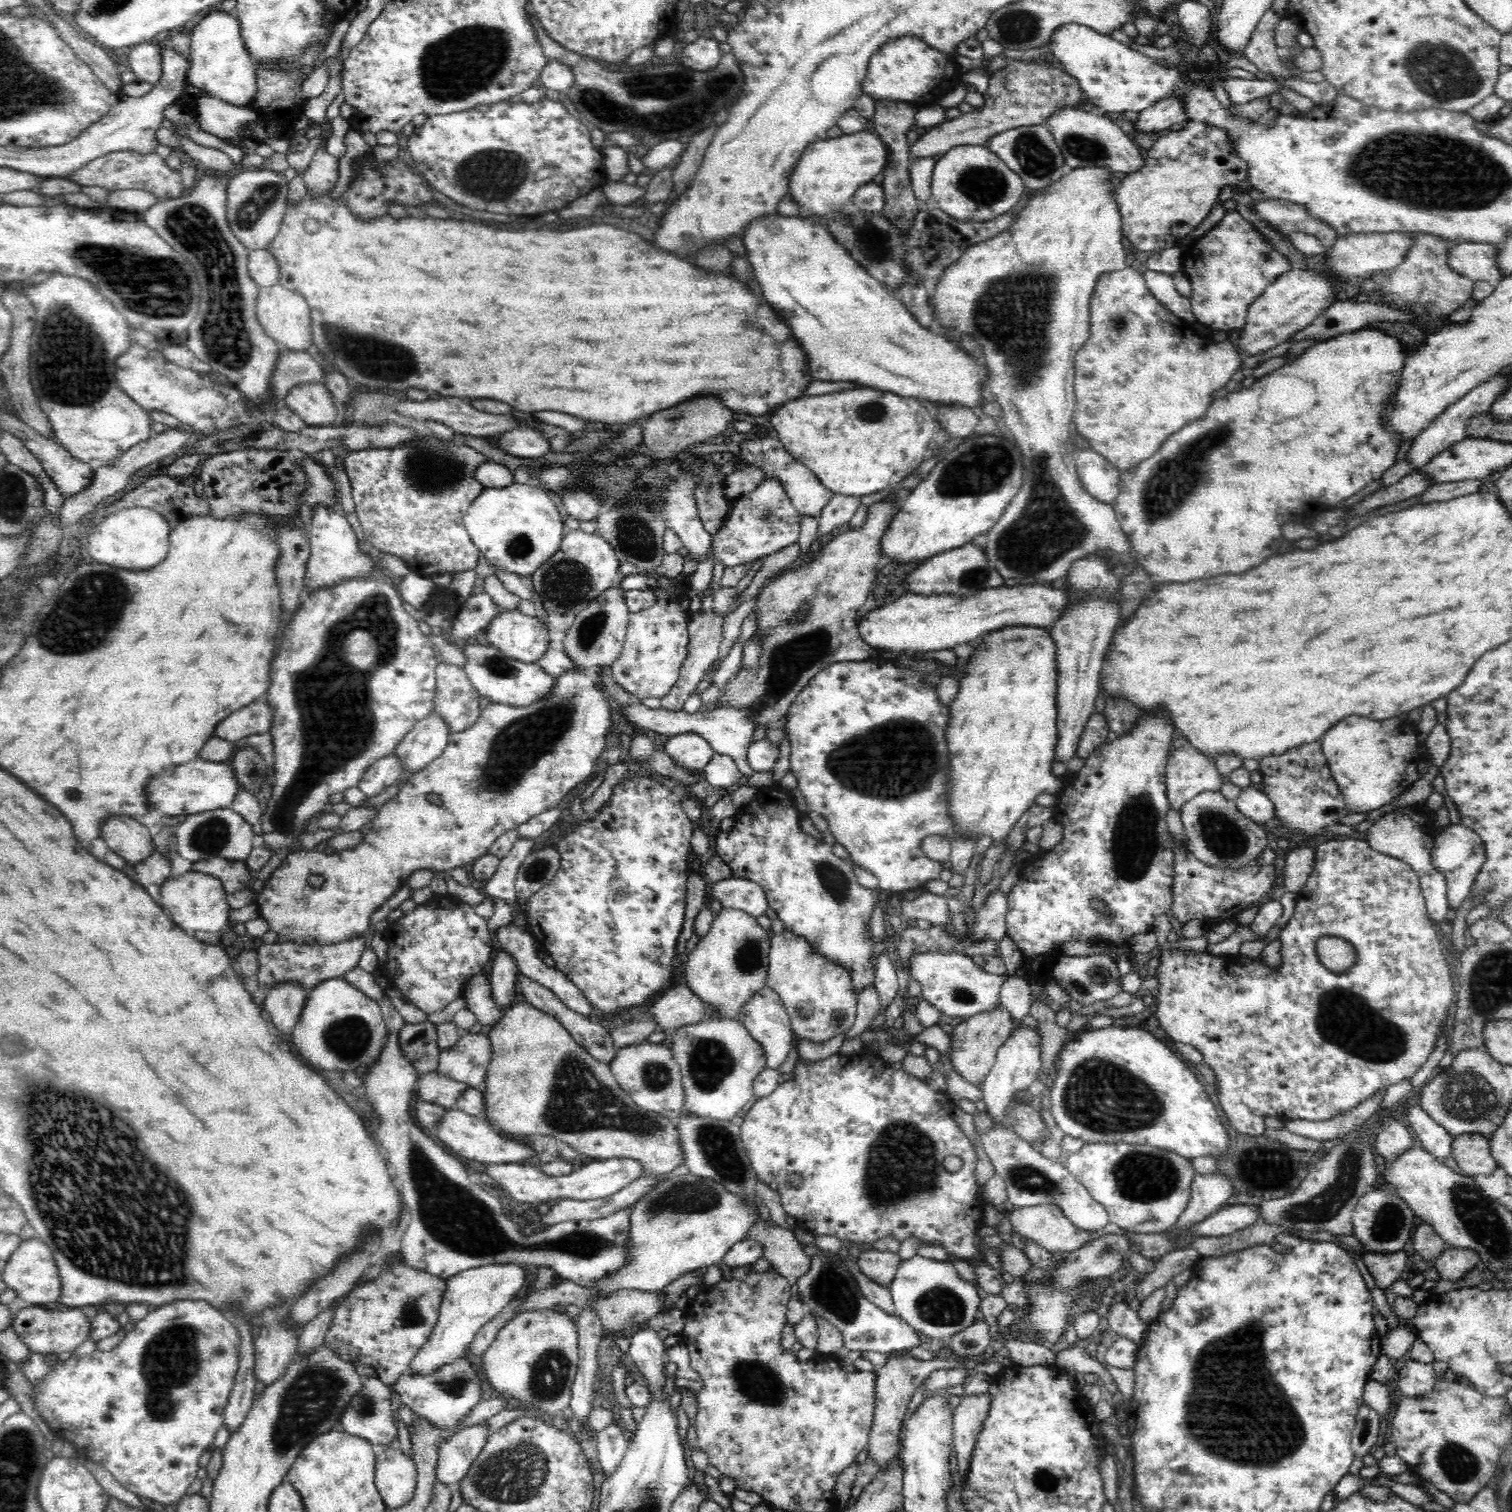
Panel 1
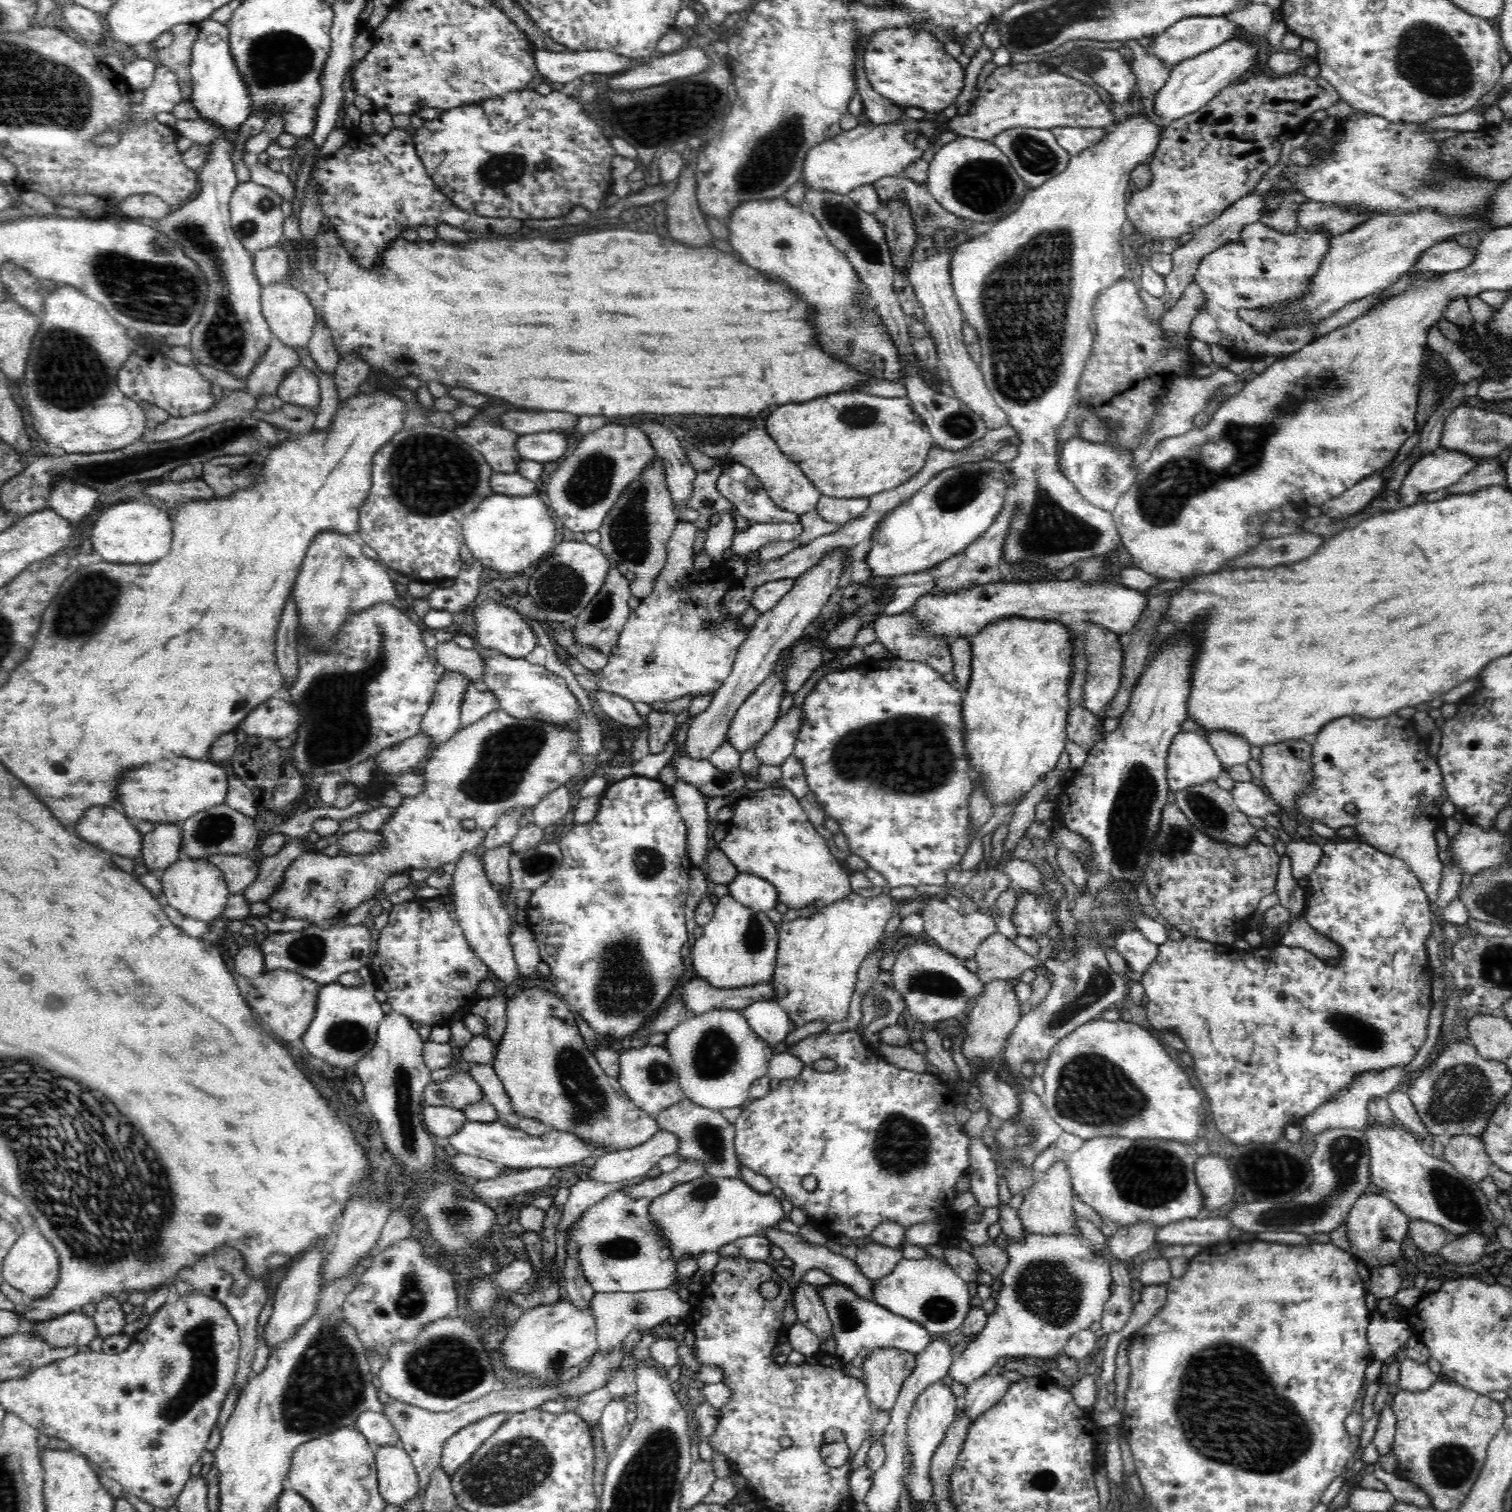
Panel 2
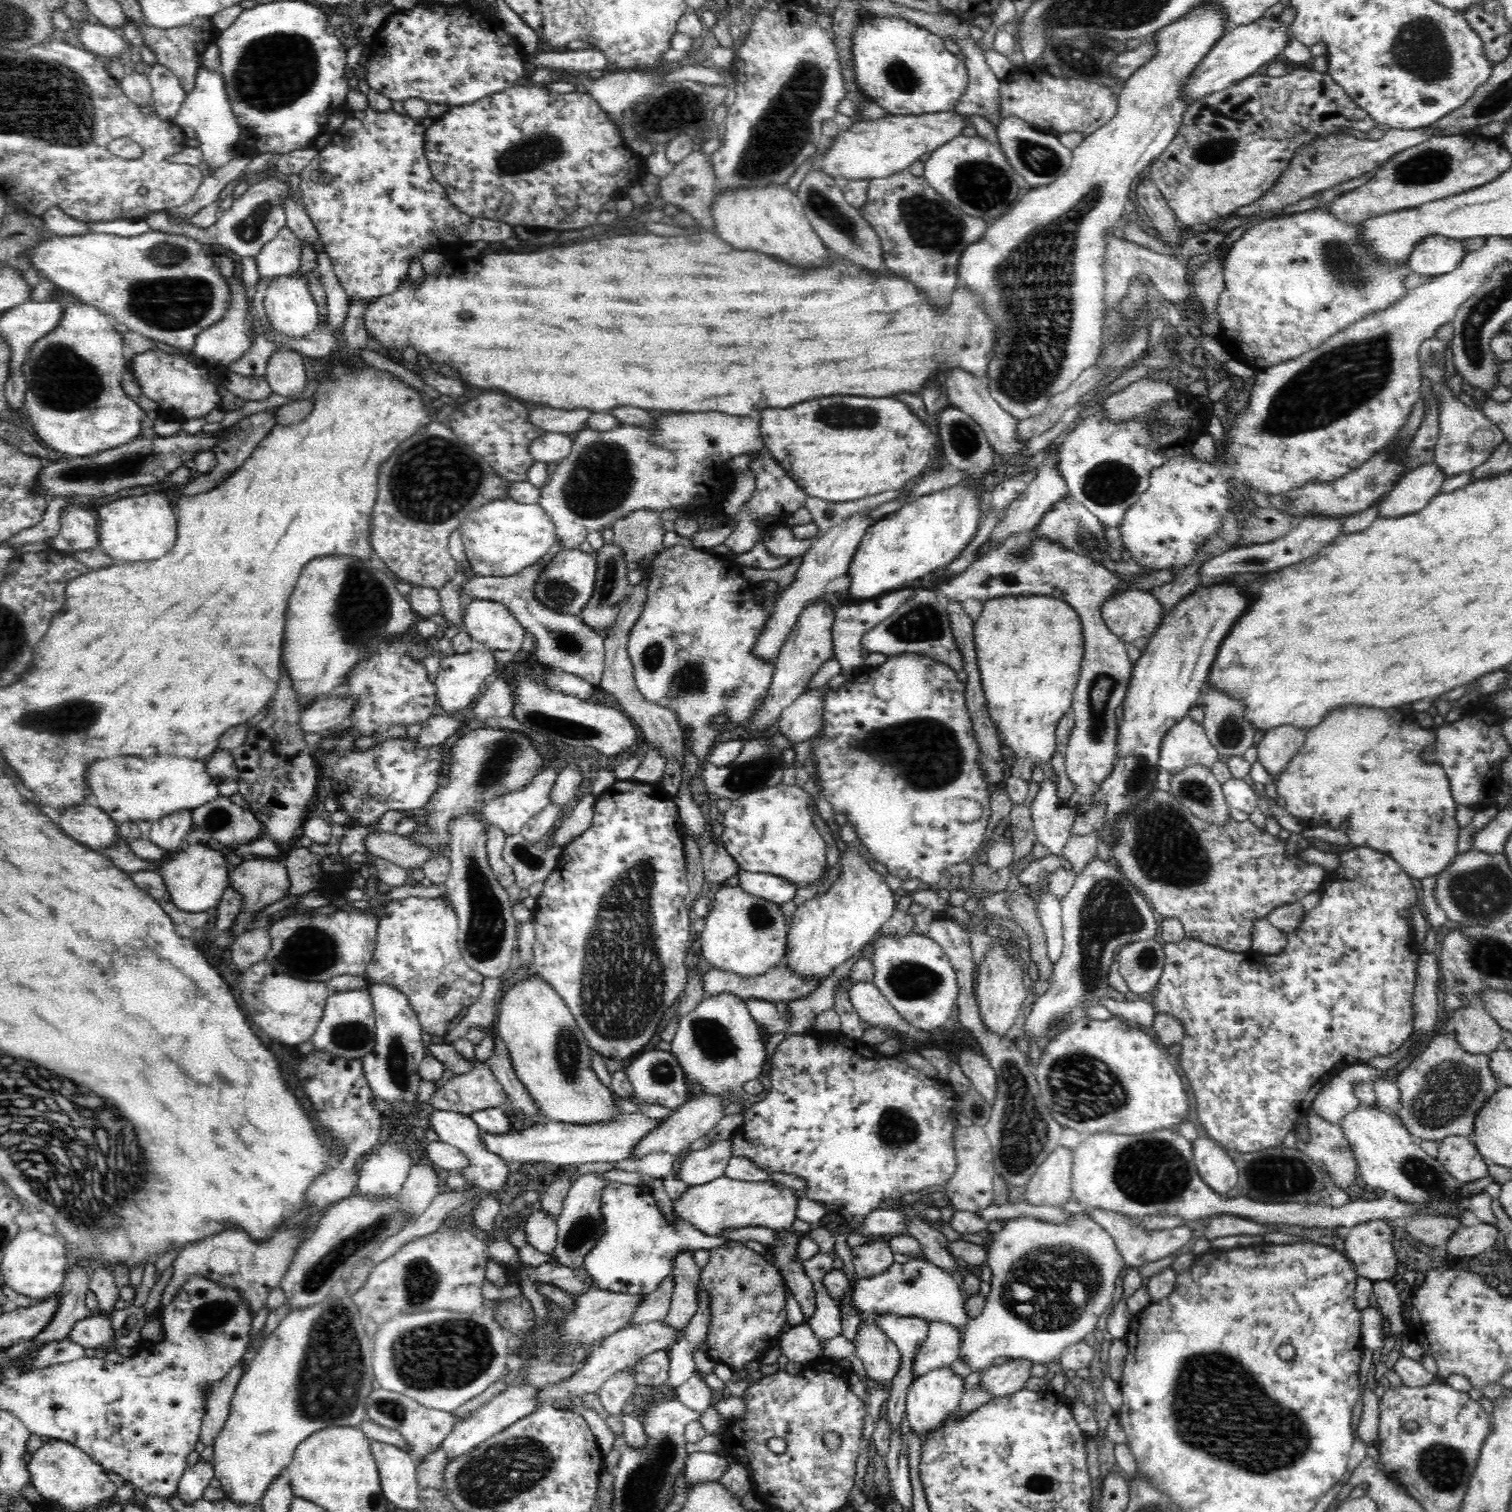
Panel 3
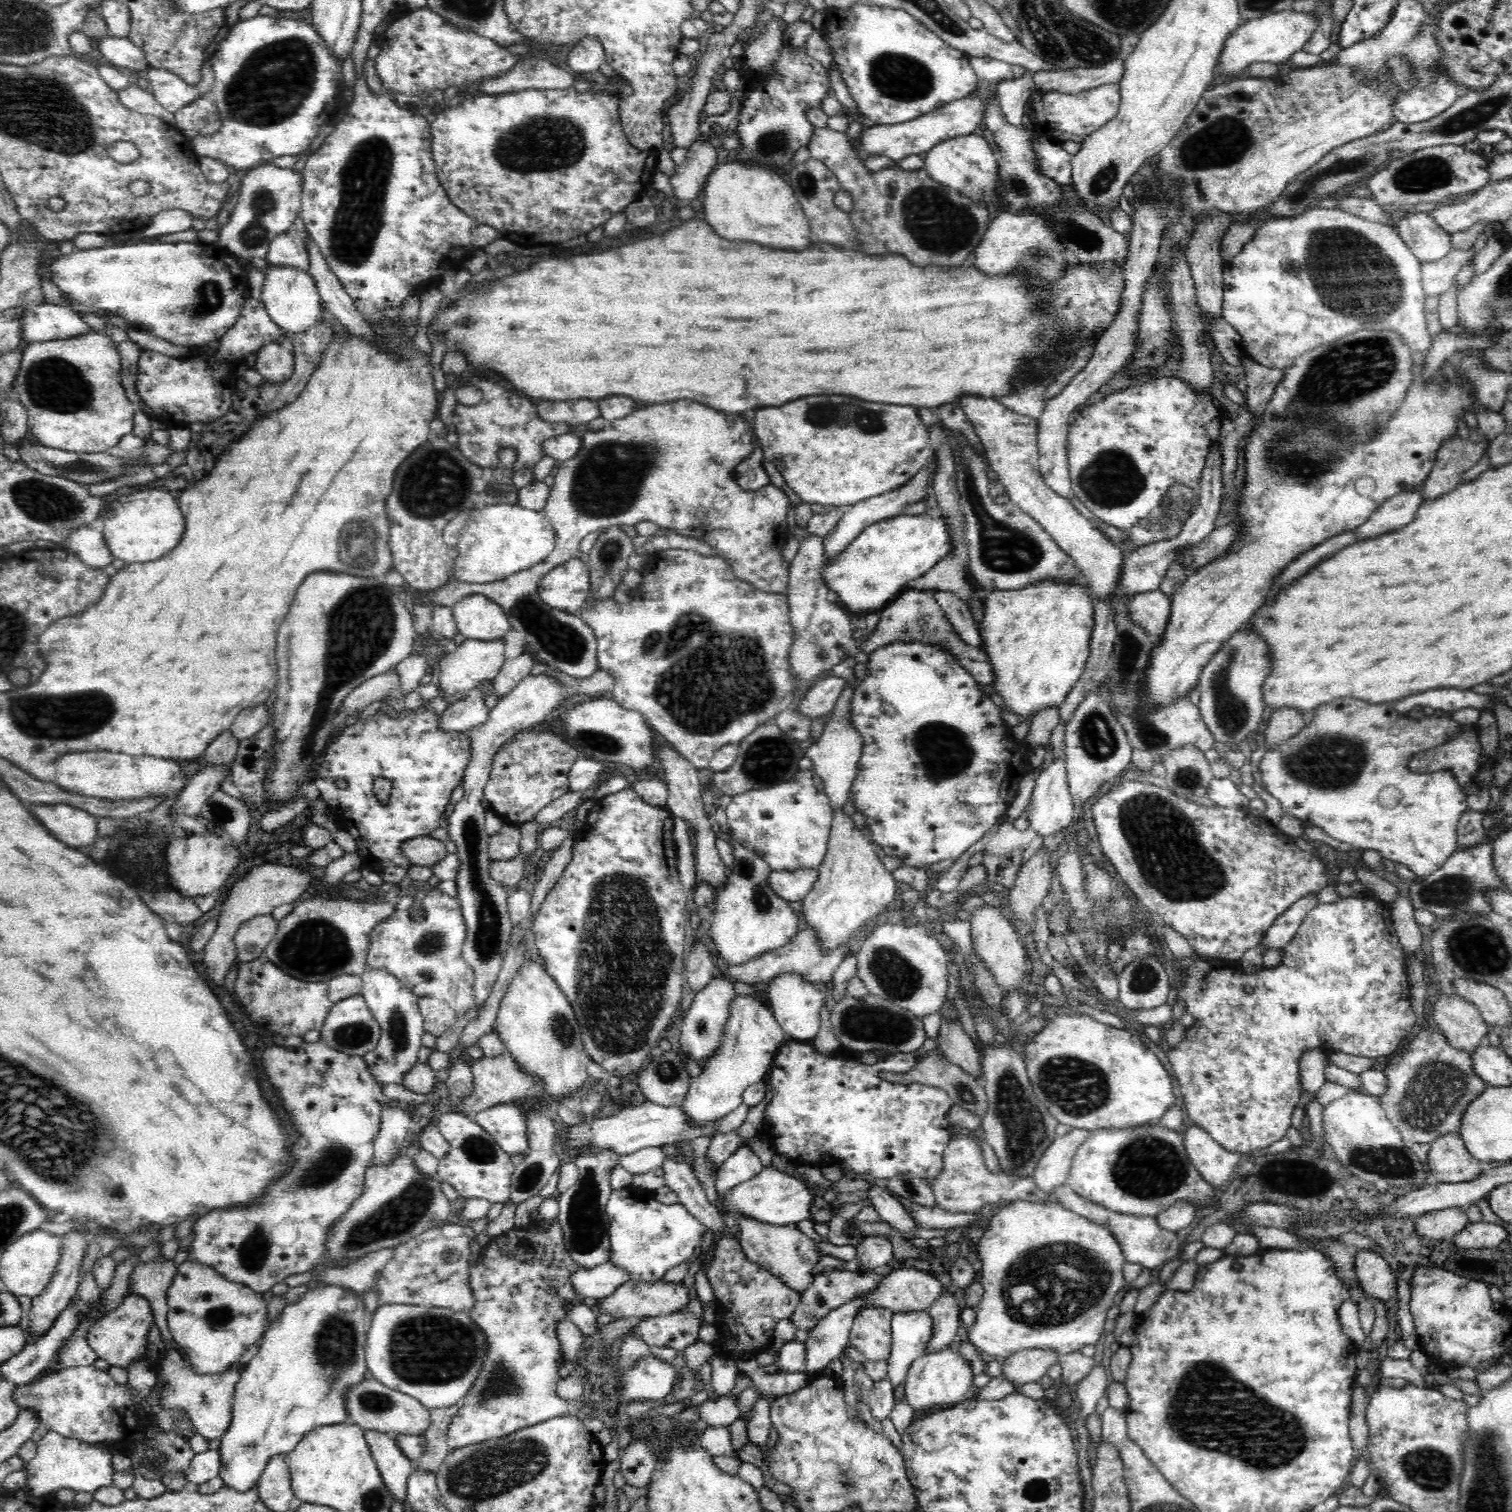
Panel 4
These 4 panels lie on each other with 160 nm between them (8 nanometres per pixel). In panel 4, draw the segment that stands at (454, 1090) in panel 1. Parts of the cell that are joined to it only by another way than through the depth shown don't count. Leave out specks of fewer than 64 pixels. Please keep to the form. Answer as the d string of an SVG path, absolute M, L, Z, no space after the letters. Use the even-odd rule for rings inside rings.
M508 1052L496 1057L476 1059L472 1067L473 1091L468 1096L456 1100L458 1104L454 1102L454 1106L452 1106L452 1110L456 1110L456 1112L465 1114L470 1118L474 1118L477 1112L492 1108L496 1104L518 1102L520 1098L536 1092L539 1088L537 1078L527 1072L522 1072Z

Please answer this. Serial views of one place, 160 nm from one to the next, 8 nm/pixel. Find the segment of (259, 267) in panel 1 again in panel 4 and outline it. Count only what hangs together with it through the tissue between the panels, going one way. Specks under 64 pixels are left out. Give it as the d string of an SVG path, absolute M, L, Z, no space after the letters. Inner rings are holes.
M299 214L292 226L280 233L269 244L265 260L269 265L293 266L300 270L309 270L309 256L306 248L308 232L304 220Z

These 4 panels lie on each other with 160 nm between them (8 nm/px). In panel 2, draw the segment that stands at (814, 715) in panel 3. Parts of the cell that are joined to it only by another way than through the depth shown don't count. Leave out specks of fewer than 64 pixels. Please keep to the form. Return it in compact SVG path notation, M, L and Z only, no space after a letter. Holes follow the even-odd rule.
M791 707L755 746L756 761L760 765L781 766L792 754L802 721L802 709Z

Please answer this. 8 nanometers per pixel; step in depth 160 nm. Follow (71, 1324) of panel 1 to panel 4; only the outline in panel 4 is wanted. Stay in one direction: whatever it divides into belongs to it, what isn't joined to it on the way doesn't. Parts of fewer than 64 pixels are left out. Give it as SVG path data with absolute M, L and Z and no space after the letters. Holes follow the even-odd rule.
M128 1295L121 1306L101 1317L87 1332L87 1343L96 1352L98 1358L110 1365L118 1365L127 1370L132 1361L146 1359L148 1341L146 1335L150 1325L157 1320L148 1300L138 1295Z

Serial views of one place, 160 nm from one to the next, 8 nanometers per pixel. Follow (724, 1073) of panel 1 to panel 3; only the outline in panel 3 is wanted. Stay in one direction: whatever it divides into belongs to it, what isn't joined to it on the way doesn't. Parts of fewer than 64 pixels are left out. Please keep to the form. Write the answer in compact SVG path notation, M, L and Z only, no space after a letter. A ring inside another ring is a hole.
M714 994L701 1000L692 1012L688 1012L678 1023L673 1040L671 1054L678 1059L685 1072L685 1079L691 1090L691 1084L698 1082L700 1088L709 1094L721 1094L729 1100L740 1098L744 1094L744 1084L758 1079L762 1074L762 1066L769 1059L771 1046L765 1046L760 1039L757 1022L752 1018L744 999L733 994Z

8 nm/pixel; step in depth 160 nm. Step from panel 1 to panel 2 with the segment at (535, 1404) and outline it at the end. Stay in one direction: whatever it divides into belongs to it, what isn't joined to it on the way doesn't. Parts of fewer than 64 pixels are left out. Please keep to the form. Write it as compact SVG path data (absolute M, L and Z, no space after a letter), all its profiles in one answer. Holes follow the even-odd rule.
M557 1301L550 1306L538 1306L526 1310L516 1323L508 1328L507 1335L500 1344L500 1358L510 1372L518 1372L520 1376L535 1378L542 1382L542 1386L558 1385L559 1377L568 1372L572 1366L579 1367L582 1361L598 1352L596 1348L596 1322L590 1307L584 1311L576 1309L571 1301Z

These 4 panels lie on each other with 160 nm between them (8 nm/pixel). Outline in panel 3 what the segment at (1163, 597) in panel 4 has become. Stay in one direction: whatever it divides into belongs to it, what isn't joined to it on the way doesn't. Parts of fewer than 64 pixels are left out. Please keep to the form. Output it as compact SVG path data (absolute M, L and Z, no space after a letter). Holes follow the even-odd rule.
M1128 589L1103 602L1101 617L1112 633L1128 643L1154 634L1165 616L1163 610L1150 591Z

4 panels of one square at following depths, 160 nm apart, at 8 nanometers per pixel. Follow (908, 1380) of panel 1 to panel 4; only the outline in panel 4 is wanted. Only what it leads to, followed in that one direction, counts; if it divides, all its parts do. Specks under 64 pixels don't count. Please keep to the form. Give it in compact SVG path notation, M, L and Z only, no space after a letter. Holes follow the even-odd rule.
M872 1304L863 1309L854 1320L849 1344L859 1350L866 1360L887 1360L894 1314L890 1309L872 1307Z

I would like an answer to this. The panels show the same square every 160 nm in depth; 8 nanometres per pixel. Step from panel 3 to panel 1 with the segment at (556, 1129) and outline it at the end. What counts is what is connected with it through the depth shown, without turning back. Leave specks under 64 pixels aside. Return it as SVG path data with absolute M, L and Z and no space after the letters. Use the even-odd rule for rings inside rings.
M446 1109L442 1118L435 1124L436 1138L442 1140L450 1150L478 1162L488 1162L488 1164L506 1164L513 1162L523 1162L525 1158L536 1156L533 1147L524 1145L519 1141L514 1141L510 1136L502 1134L496 1130L483 1116L470 1115L462 1110Z

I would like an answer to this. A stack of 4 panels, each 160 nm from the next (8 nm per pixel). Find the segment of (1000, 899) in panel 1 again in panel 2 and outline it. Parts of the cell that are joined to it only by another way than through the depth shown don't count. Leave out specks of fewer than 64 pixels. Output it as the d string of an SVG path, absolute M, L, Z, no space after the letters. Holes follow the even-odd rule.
M930 900L922 908L922 912L919 915L924 920L924 932L928 936L928 940L951 955L958 957L962 962L975 956L976 949L986 940L987 936L998 933L994 916L978 911L967 916L964 913L960 913L959 910L954 910L942 900Z

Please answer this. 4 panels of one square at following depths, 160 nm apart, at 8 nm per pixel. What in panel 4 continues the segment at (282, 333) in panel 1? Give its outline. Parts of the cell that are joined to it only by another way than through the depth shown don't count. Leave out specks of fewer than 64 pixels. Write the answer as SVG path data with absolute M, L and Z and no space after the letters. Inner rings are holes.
M268 266L261 302L270 319L288 333L304 332L314 327L319 322L323 306L313 276L309 271L293 266Z

